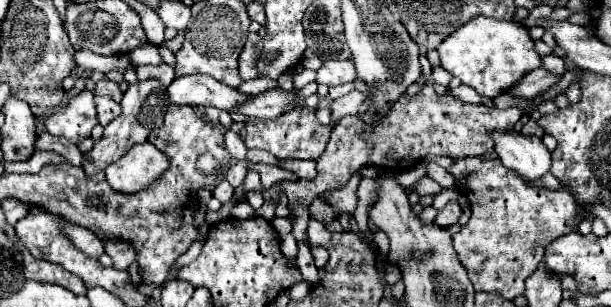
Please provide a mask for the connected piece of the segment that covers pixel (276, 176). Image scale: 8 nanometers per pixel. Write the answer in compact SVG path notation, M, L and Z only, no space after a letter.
M249 162L247 164L247 169L257 171L259 173L264 189L269 189L275 183L283 180L289 180L292 182L296 182L298 180L294 173L271 165L253 164Z

